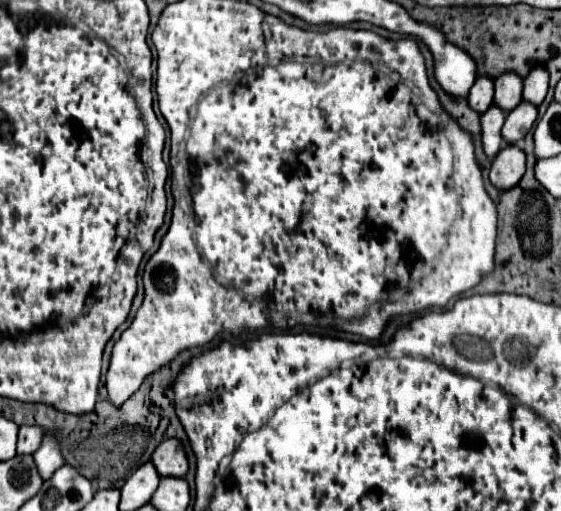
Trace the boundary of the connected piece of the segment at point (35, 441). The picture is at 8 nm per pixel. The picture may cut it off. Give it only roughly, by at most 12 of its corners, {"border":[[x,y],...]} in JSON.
{"border":[[19,427],[17,455],[33,455],[41,445],[37,427]]}

